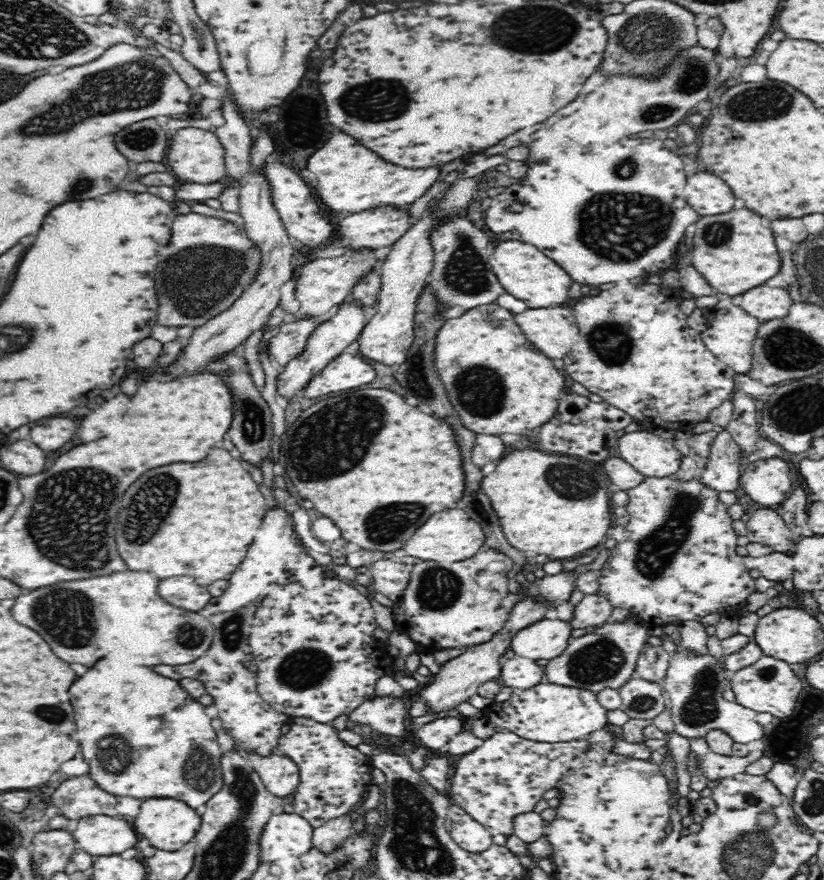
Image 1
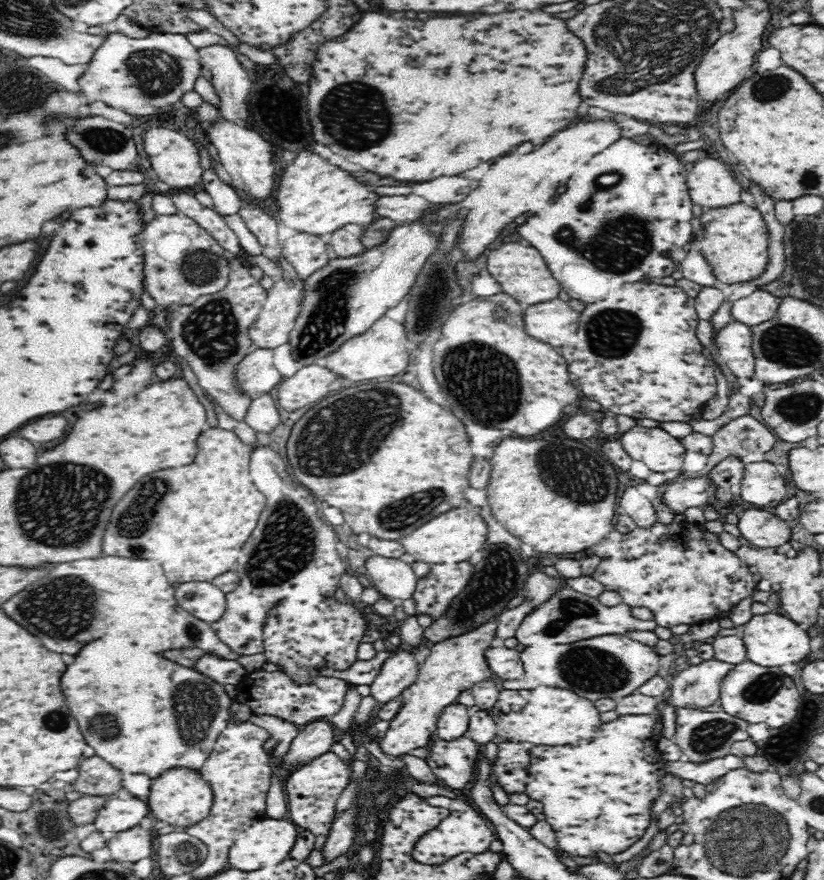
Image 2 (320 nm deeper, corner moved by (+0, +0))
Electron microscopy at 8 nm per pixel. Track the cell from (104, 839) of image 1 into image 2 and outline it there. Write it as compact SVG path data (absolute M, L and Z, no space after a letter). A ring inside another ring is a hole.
M112 797L104 804L95 819L96 829L104 834L112 835L137 826L148 814L148 802L132 797L121 800Z

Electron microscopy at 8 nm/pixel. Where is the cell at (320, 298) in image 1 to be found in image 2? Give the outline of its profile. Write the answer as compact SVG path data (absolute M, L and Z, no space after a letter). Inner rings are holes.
M282 278L275 279L274 284L266 290L266 300L256 322L250 326L248 336L252 345L258 350L274 350L278 346L288 343L290 332L294 327L294 320L300 314L300 300L302 300L302 283L292 282Z

